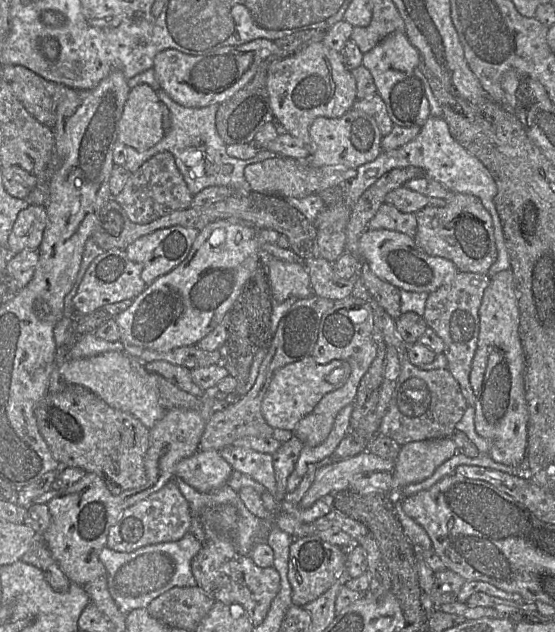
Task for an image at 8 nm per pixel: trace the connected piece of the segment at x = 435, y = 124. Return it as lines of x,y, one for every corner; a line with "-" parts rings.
430,116
413,140
390,151
382,150
375,160
356,168
357,175
344,185
345,203
347,203
350,208
353,208
361,195
382,175
394,168
408,166
422,168
424,170
424,175
440,182
452,192
470,194
480,199
482,205
492,217
497,248
497,259
490,267
487,275
491,278
500,271
509,269
509,252
502,225
494,204
497,185
487,168
451,135
448,124
443,117

